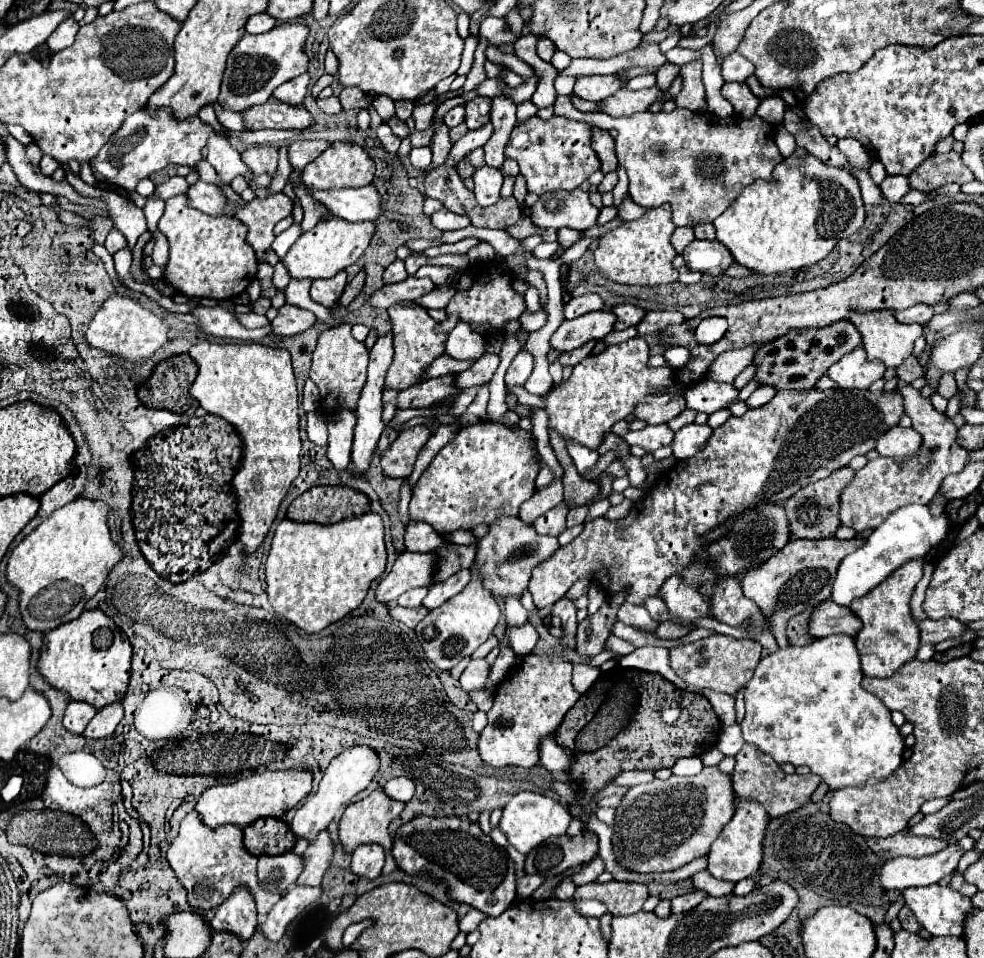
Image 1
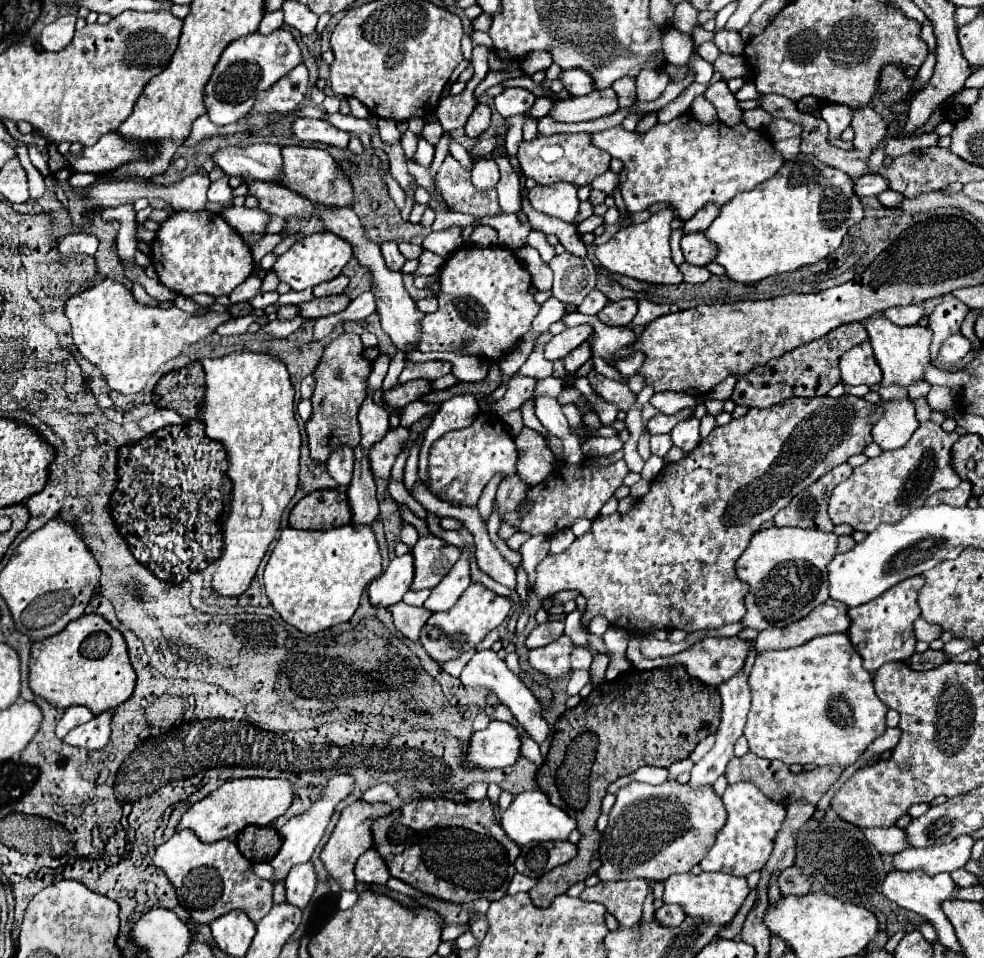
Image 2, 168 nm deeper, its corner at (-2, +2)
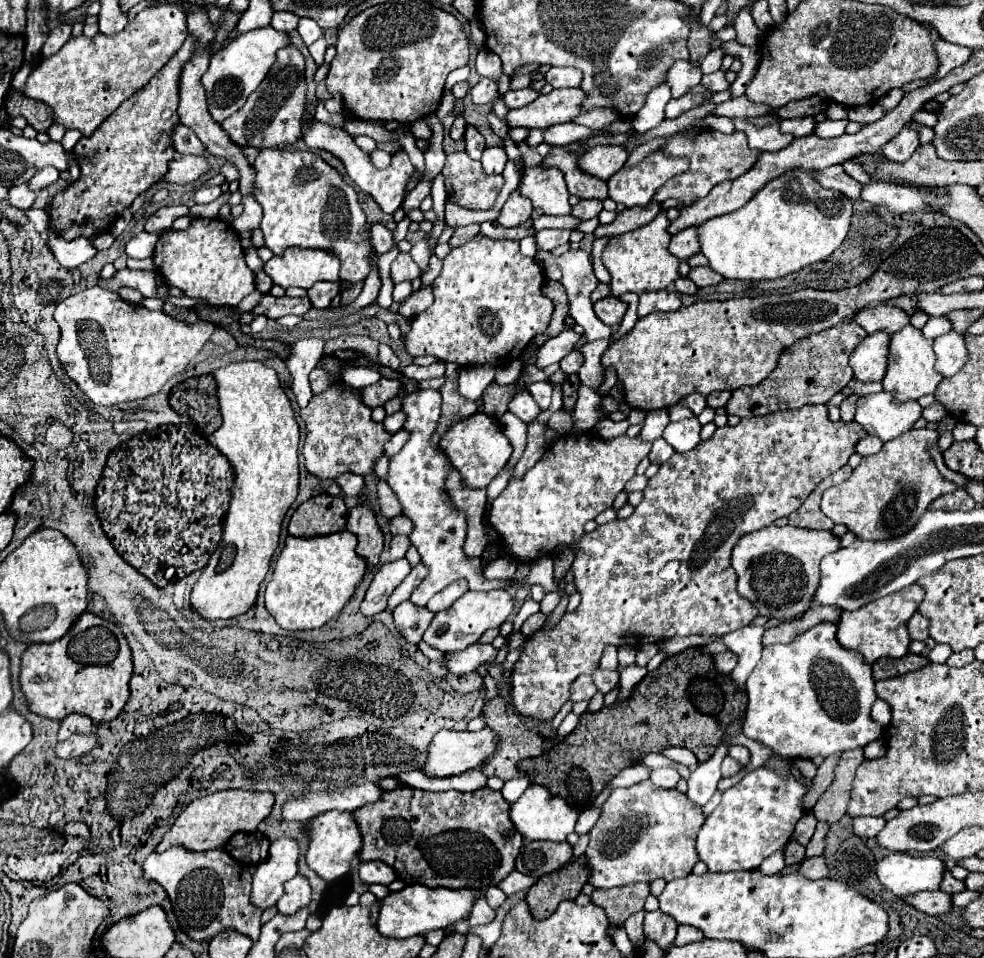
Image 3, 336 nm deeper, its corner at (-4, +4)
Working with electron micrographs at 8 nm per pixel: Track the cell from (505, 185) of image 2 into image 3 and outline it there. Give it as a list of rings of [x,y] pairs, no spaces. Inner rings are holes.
[[[513,192],[509,196],[509,200],[505,202],[505,206],[501,208],[497,222],[503,228],[515,228],[515,226],[527,222],[531,218],[531,212],[533,212],[531,202],[527,198],[523,198],[519,192]]]

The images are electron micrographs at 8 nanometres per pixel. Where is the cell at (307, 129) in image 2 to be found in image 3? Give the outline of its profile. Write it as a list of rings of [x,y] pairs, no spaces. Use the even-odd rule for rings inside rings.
[[[315,120],[315,122],[311,122],[309,132],[303,134],[303,140],[305,140],[305,144],[307,144],[309,148],[321,148],[321,150],[331,152],[335,158],[339,158],[339,160],[343,162],[349,178],[351,178],[363,192],[371,194],[383,212],[393,214],[393,212],[401,206],[401,202],[403,202],[403,198],[405,198],[405,194],[407,194],[407,184],[409,184],[409,180],[411,180],[411,176],[413,176],[413,172],[415,172],[415,168],[413,168],[413,164],[411,164],[411,160],[409,160],[409,156],[407,156],[405,150],[395,152],[393,158],[391,158],[391,164],[381,170],[381,168],[375,168],[375,166],[371,164],[369,154],[363,152],[343,128],[335,128],[335,126],[329,126],[329,124],[321,124],[321,122]]]

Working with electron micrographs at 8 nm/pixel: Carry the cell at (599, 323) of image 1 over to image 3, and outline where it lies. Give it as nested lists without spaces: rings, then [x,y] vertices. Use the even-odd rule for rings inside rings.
[[[571,328],[563,330],[561,334],[557,334],[555,338],[549,338],[539,350],[537,350],[537,362],[535,366],[539,370],[543,370],[549,364],[561,362],[563,356],[567,356],[573,350],[573,344],[579,340],[579,334]]]

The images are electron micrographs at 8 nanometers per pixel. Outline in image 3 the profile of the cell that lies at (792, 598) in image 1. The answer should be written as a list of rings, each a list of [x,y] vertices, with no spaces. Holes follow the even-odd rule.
[[[765,526],[761,530],[755,530],[751,534],[745,534],[739,538],[739,542],[733,548],[731,566],[737,572],[737,590],[743,598],[747,598],[761,616],[769,618],[791,618],[799,612],[805,612],[813,600],[813,594],[819,586],[819,562],[823,556],[839,550],[839,538],[825,530],[805,530],[795,526]]]

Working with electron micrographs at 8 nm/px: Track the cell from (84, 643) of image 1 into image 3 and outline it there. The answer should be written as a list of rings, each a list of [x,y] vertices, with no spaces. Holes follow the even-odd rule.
[[[83,612],[71,630],[57,642],[51,644],[29,644],[21,656],[21,676],[19,684],[27,698],[31,712],[45,716],[49,720],[63,720],[69,714],[83,714],[93,720],[93,724],[109,722],[119,716],[125,702],[129,700],[129,680],[133,674],[133,660],[127,638],[121,628],[97,614]]]

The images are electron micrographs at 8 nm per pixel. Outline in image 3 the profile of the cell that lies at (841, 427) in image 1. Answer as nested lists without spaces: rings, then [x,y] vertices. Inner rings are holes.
[[[803,406],[799,410],[785,410],[785,412],[775,412],[771,416],[755,416],[755,418],[741,418],[741,422],[733,428],[733,426],[723,426],[723,428],[717,428],[715,434],[705,440],[705,442],[699,442],[691,452],[683,452],[683,454],[673,454],[671,460],[667,460],[659,472],[649,480],[645,492],[643,492],[643,500],[641,504],[635,508],[633,516],[627,518],[627,520],[613,520],[609,524],[603,524],[603,526],[597,526],[595,532],[591,534],[585,534],[575,546],[575,562],[573,562],[573,568],[575,570],[575,586],[577,590],[581,590],[581,604],[577,606],[577,610],[573,612],[567,612],[563,614],[563,618],[559,620],[559,624],[555,624],[551,630],[547,632],[539,632],[539,634],[531,634],[525,642],[525,646],[521,648],[521,656],[519,660],[515,662],[513,666],[513,674],[511,674],[511,698],[513,698],[513,706],[515,706],[515,712],[519,716],[525,716],[525,718],[537,718],[537,720],[543,720],[543,722],[549,722],[553,720],[553,716],[559,712],[559,708],[569,700],[571,696],[571,684],[577,676],[581,674],[591,674],[595,672],[595,668],[599,668],[599,660],[605,652],[607,646],[631,646],[631,648],[639,648],[639,646],[645,646],[645,644],[657,644],[665,638],[671,638],[671,636],[691,636],[691,634],[699,634],[699,636],[721,636],[721,634],[729,634],[733,630],[739,630],[743,626],[747,626],[759,612],[757,608],[745,600],[743,596],[739,596],[737,592],[737,576],[735,576],[735,570],[731,568],[731,550],[735,546],[735,542],[753,532],[753,530],[759,530],[763,526],[769,526],[773,524],[777,518],[783,518],[783,516],[789,516],[793,510],[797,510],[805,496],[821,482],[825,480],[827,476],[831,476],[835,470],[839,470],[841,466],[847,464],[849,456],[855,452],[855,444],[865,436],[867,432],[863,430],[863,426],[859,426],[857,422],[851,422],[851,424],[843,424],[843,422],[837,422],[833,424],[827,416],[827,408],[825,406]]]

